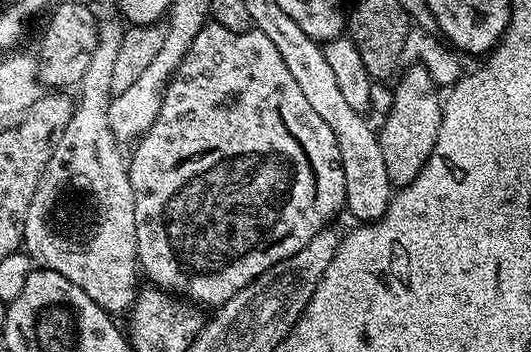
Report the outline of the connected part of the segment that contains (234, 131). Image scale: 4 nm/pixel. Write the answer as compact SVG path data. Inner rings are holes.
M214 21L206 24L199 36L191 40L191 46L187 48L179 68L174 72L165 90L159 114L147 132L136 139L134 146L137 147L133 150L133 159L130 157L127 165L131 192L135 192L135 236L140 269L144 276L146 274L153 281L150 283L154 287L184 296L190 303L201 308L223 305L248 282L267 272L267 268L279 264L279 260L287 260L287 256L295 256L299 248L307 248L307 244L311 244L311 236L326 229L332 223L329 221L337 213L342 213L345 205L345 181L339 160L339 144L335 144L335 132L331 132L327 123L311 109L311 103L303 97L303 91L299 89L299 84L295 84L287 64L283 64L279 48L275 48L275 44L271 44L271 40L267 40L267 36L255 28L240 34L231 32L231 28L223 28Z

